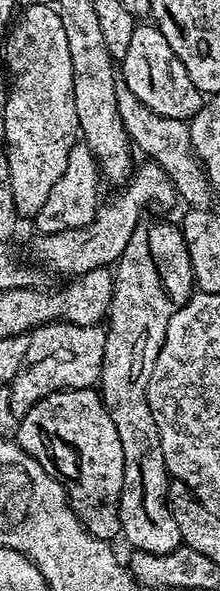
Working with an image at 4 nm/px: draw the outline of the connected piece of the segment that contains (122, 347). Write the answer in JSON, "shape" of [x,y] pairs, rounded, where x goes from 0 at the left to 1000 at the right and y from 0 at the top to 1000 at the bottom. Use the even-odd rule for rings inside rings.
{"shape":[[[641,376],[623,389],[605,389],[605,403],[586,403],[586,416],[550,430],[550,437],[523,442],[514,448],[523,489],[509,494],[509,511],[500,530],[477,541],[477,599],[468,601],[468,618],[441,662],[468,673],[468,684],[486,690],[495,707],[514,707],[514,723],[532,728],[532,741],[550,741],[550,775],[559,777],[559,821],[550,822],[550,843],[541,844],[541,892],[550,895],[555,912],[577,912],[600,920],[595,927],[618,934],[673,934],[695,939],[764,939],[832,920],[823,897],[805,897],[805,882],[786,878],[777,860],[759,854],[759,831],[777,821],[782,807],[768,804],[750,788],[750,761],[732,761],[732,734],[714,728],[714,714],[695,707],[695,694],[677,694],[677,640],[695,640],[695,619],[714,613],[714,599],[732,599],[732,585],[750,579],[750,558],[768,558],[768,538],[841,518],[841,511],[877,499],[886,487],[886,472],[877,470],[877,443],[859,443],[859,423],[841,416],[827,384],[777,379],[668,379]]]}

